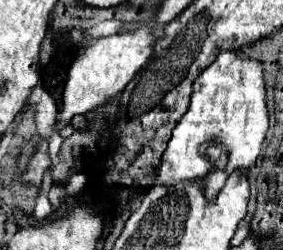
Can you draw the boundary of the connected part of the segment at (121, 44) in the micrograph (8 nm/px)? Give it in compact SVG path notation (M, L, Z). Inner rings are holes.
M139 27L133 33L121 33L113 37L101 37L85 49L69 69L69 77L63 91L63 107L57 113L55 131L67 127L75 115L87 115L103 105L107 105L115 95L119 95L127 83L135 77L135 73L151 59L151 45L155 43L155 35L147 27Z

